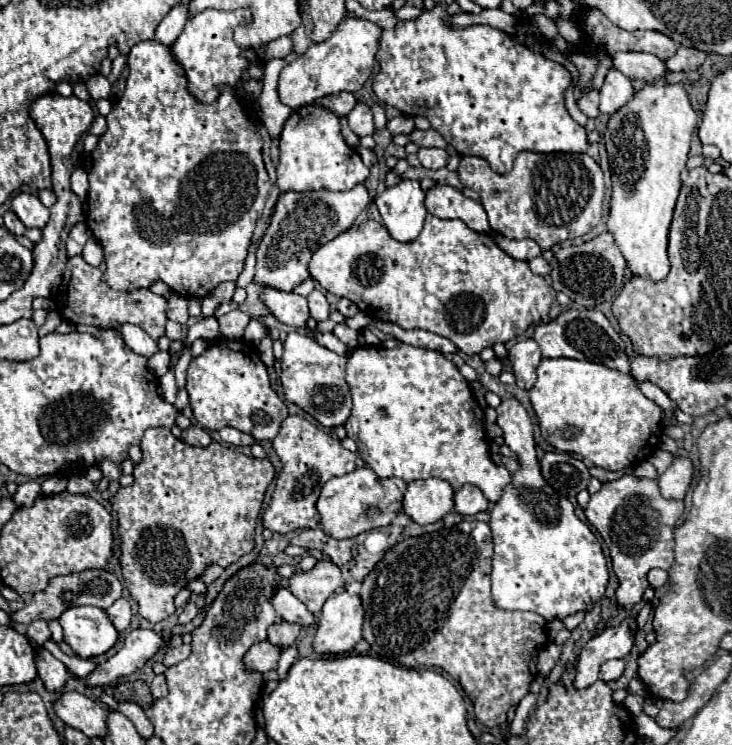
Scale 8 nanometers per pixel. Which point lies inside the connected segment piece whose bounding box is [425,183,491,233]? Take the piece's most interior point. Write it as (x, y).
(443, 201)

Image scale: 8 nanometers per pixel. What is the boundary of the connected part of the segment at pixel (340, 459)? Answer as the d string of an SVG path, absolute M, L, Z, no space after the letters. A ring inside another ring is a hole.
M301 415L287 417L281 423L279 435L273 439L273 449L279 455L283 469L277 477L271 503L263 513L265 529L273 533L291 533L295 529L315 529L321 519L315 507L321 487L327 483L327 479L335 475L351 473L355 469L357 453L345 451L339 445L339 439L331 437L317 425L303 419Z

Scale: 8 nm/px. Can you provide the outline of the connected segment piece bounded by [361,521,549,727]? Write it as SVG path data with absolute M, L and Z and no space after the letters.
M463 521L455 527L409 537L391 547L375 569L363 579L361 603L365 609L363 639L379 659L405 667L441 667L473 701L475 715L485 727L507 721L507 711L527 693L535 669L535 651L549 643L545 619L525 611L503 611L491 603L491 529L481 521Z

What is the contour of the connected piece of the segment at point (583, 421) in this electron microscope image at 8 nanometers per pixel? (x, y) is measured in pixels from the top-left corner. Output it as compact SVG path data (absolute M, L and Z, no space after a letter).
M543 359L537 367L537 383L529 389L531 405L537 413L541 435L557 449L557 451L571 451L583 457L587 467L603 467L609 471L625 469L633 463L645 461L651 453L643 453L643 447L653 443L661 433L661 417L663 409L647 399L629 375L619 371L611 371L599 363L591 361L577 361L577 359Z

